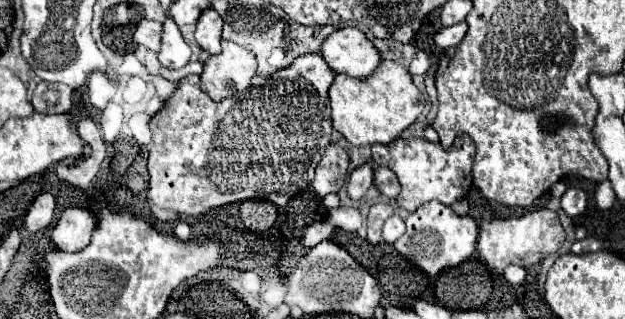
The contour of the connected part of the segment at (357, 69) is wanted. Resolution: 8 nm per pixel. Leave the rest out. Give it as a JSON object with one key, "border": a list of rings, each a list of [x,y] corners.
{"border":[[[356,27],[334,31],[322,43],[322,57],[334,73],[344,73],[354,79],[370,77],[380,65],[380,51]]]}

